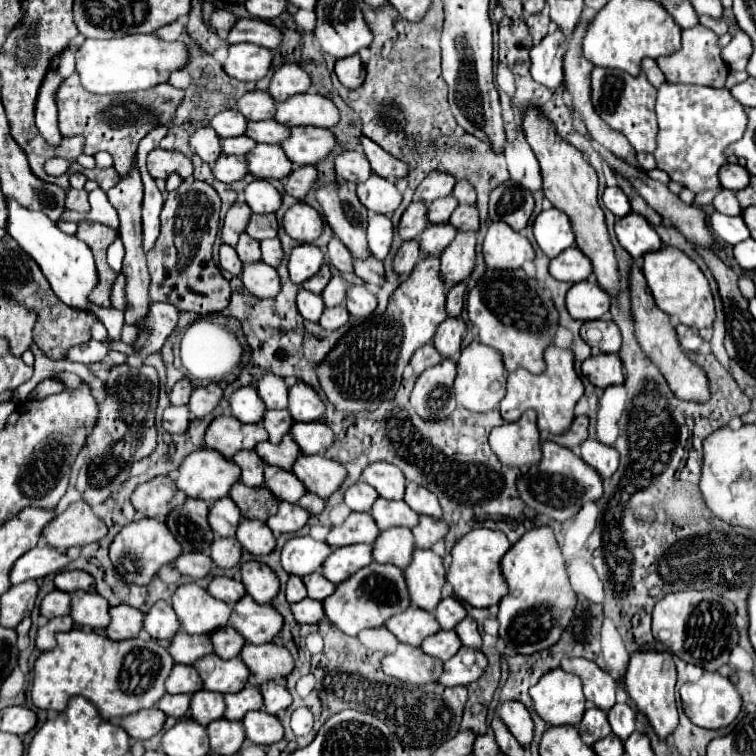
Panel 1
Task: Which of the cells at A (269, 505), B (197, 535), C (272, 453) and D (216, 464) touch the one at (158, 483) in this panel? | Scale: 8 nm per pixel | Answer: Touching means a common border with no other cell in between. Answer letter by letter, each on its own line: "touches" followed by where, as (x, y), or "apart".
A: apart
B: touches (175, 507)
C: apart
D: touches (179, 489)

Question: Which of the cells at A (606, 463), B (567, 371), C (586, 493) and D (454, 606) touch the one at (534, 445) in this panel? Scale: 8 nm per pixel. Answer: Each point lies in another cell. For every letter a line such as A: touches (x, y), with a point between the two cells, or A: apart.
A: apart
B: touches (522, 415)
C: touches (538, 460)
D: apart

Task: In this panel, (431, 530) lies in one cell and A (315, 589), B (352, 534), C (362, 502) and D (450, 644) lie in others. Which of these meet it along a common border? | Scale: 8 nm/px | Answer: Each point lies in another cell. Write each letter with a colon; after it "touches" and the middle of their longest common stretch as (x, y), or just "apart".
A: apart
B: apart
C: apart
D: apart

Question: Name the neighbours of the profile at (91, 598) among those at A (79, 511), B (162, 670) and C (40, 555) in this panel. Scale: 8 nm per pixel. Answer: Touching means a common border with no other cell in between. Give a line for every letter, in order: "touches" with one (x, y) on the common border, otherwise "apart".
A: apart
B: touches (89, 628)
C: apart

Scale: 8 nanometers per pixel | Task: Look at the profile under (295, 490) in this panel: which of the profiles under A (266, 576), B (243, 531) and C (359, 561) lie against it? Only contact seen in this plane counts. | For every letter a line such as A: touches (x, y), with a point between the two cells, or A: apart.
A: apart
B: apart
C: apart

